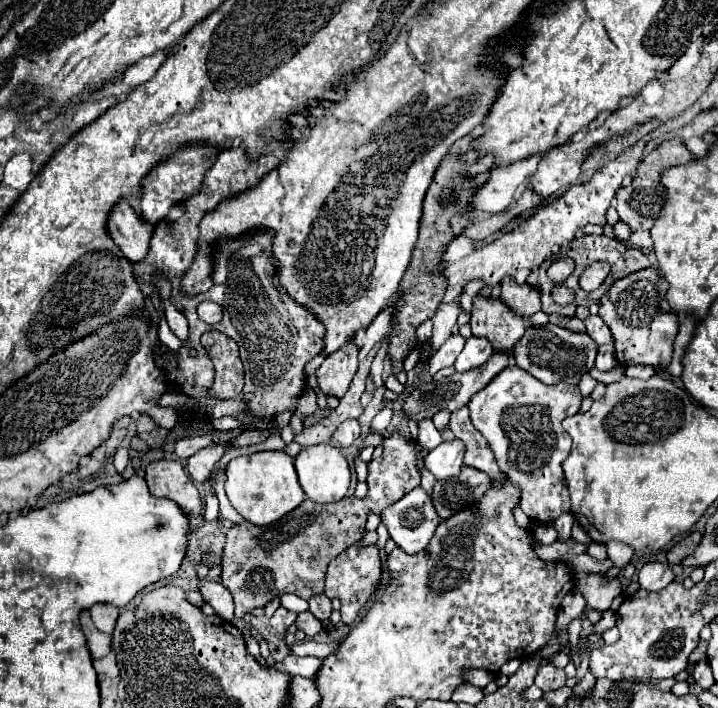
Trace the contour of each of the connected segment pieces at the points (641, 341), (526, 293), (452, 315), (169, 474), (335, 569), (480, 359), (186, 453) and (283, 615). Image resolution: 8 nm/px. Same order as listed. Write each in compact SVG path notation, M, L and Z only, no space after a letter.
M648 267L646 271L636 271L628 277L622 277L600 299L598 315L612 331L618 365L658 367L670 363L672 343L678 333L678 317L670 311L670 305L666 301L666 289L668 285L664 279L660 279L656 267Z
M512 277L500 283L500 301L520 317L532 317L540 311L540 293L530 285L518 285Z
M456 301L440 303L440 309L432 317L434 331L432 331L432 337L430 337L430 349L432 349L430 355L434 355L444 345L444 341L452 335L452 327L456 325L458 315L460 315L460 305Z
M160 459L146 467L146 481L154 497L166 497L180 505L190 519L202 515L202 499L180 461Z
M352 545L346 551L342 551L326 571L326 595L328 597L338 597L342 607L342 621L344 623L354 623L360 617L360 611L366 607L370 601L370 595L378 593L382 587L382 561L380 561L380 549L376 545Z
M470 337L466 341L462 353L458 355L454 367L460 373L482 367L492 357L492 353L494 353L494 349L492 349L492 345L488 345L488 341L484 341L482 337Z
M209 435L183 438L176 442L174 453L180 459L187 459L196 453L196 451L207 447L212 442L213 440Z
M278 607L278 609L276 609L276 613L274 613L274 615L272 615L272 619L270 619L270 625L272 625L272 629L274 629L274 631L278 631L280 635L284 635L284 633L288 631L288 627L294 623L294 619L296 619L296 615L294 615L294 613L286 611L284 607Z

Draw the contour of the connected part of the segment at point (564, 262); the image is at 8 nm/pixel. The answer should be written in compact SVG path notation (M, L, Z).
M563 257L551 264L547 275L556 284L562 284L572 273L574 267L575 263L572 259Z

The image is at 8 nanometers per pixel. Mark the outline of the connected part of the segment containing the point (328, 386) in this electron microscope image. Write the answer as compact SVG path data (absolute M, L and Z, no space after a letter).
M354 343L344 345L332 357L326 357L324 363L318 367L318 385L326 395L342 397L358 369L358 347Z

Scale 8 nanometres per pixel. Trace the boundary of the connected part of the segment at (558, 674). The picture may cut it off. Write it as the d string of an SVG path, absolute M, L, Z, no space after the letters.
M548 663L548 665L538 669L534 683L542 691L552 691L552 689L564 687L564 681L566 681L566 673L562 669L556 669L552 663Z

